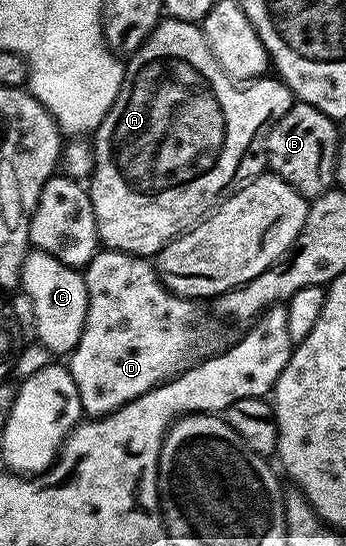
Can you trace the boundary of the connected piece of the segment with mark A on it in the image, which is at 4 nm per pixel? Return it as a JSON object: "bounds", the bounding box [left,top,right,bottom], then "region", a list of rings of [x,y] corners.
{"bounds":[87,16,295,259],"region":[[[172,16],[158,22],[141,49],[136,50],[125,62],[125,79],[119,88],[119,96],[115,104],[111,104],[107,116],[101,121],[91,138],[93,172],[87,179],[87,189],[95,212],[100,245],[107,250],[121,250],[125,254],[139,254],[142,258],[152,259],[168,242],[187,233],[202,218],[212,214],[237,187],[250,182],[266,169],[265,142],[269,138],[271,128],[294,105],[295,99],[289,87],[276,76],[262,76],[244,84],[238,84],[229,78],[223,72],[223,68],[215,64],[215,56],[211,56],[211,48],[207,48],[207,40],[198,23],[184,22]]]}

